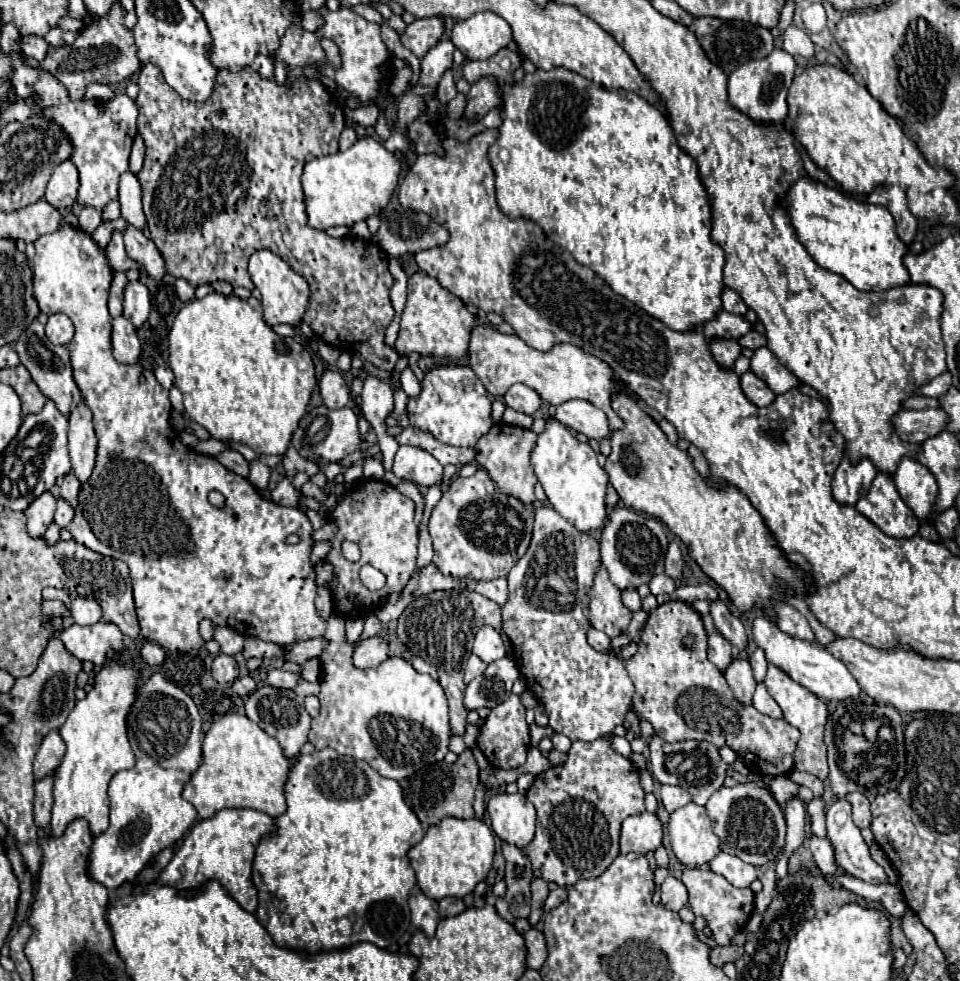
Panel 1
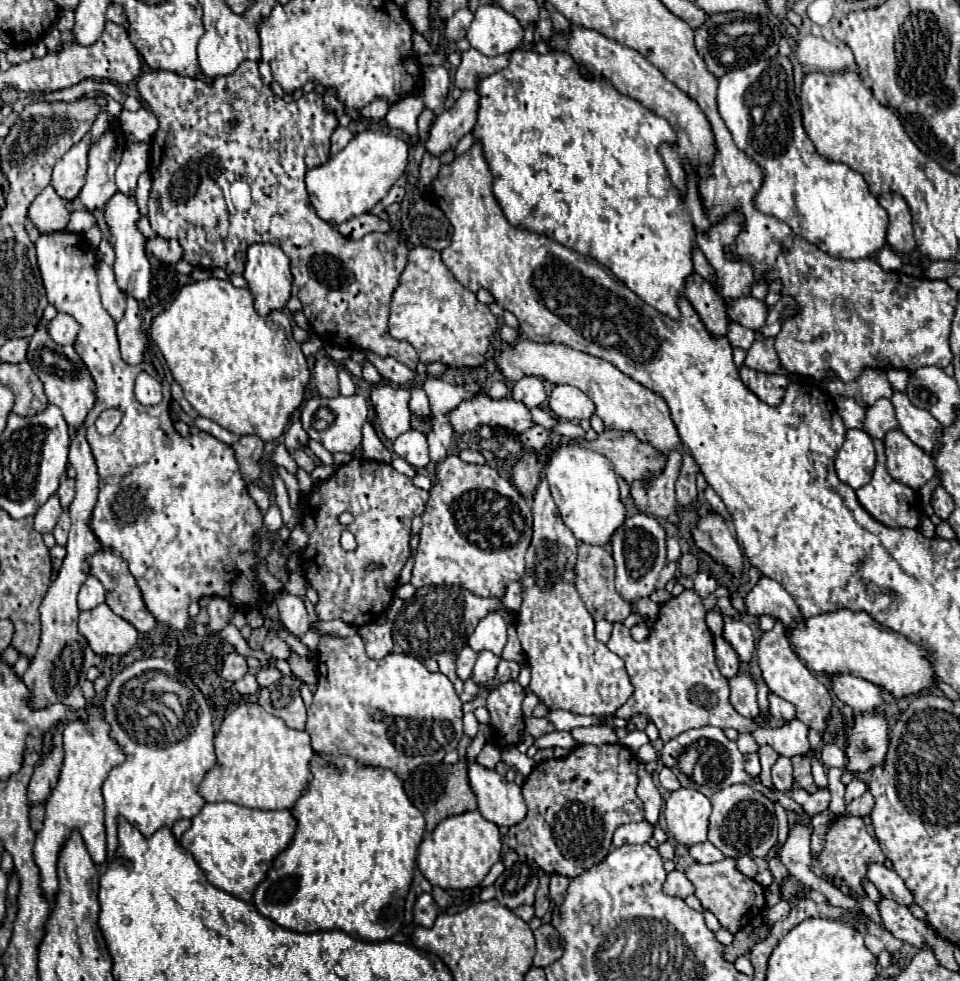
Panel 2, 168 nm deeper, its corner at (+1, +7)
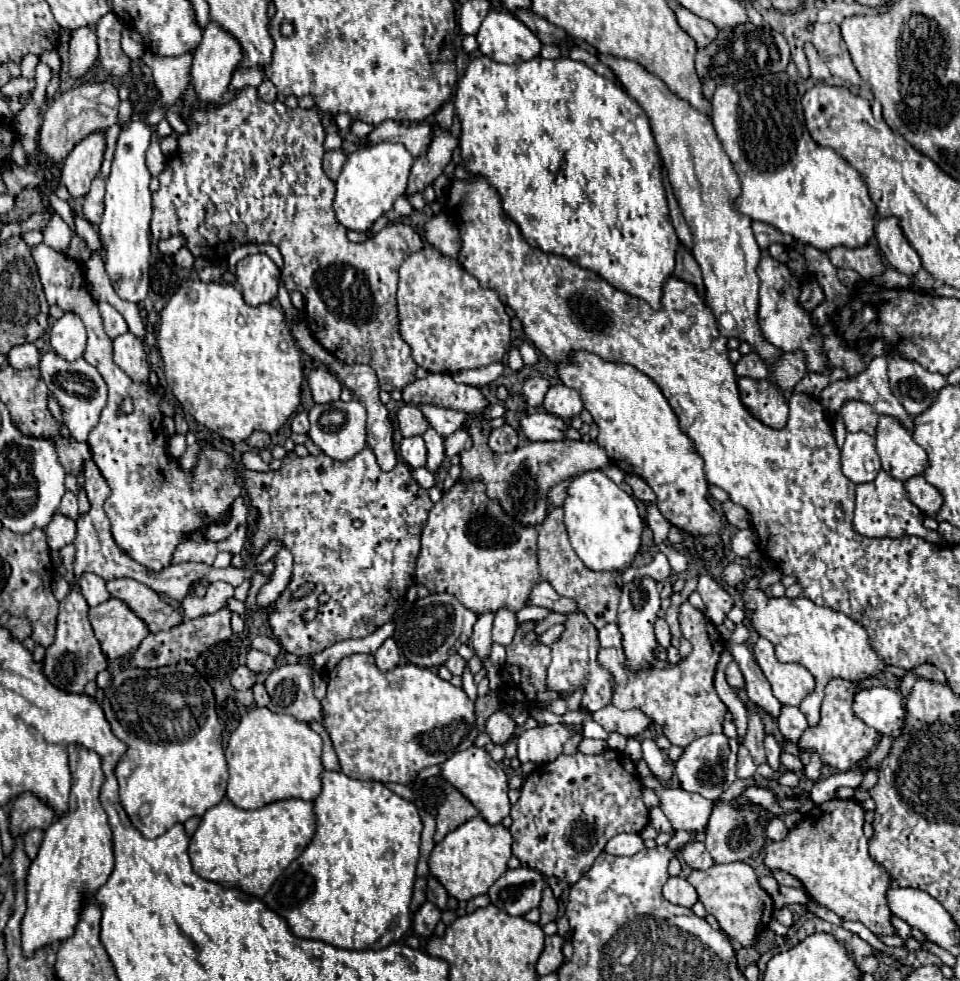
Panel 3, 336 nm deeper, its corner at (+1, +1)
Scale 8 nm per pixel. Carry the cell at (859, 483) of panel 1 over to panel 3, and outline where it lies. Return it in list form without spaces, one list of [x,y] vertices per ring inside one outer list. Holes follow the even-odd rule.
[[[863,431],[847,433],[841,449],[841,469],[843,475],[857,485],[873,481],[881,469],[875,439]]]

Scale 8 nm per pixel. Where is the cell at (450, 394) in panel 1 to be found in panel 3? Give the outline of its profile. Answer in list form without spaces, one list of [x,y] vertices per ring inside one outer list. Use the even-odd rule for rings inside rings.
[[[539,411],[539,413],[525,413],[519,419],[519,427],[529,441],[559,441],[565,439],[563,433],[567,423],[551,413]]]

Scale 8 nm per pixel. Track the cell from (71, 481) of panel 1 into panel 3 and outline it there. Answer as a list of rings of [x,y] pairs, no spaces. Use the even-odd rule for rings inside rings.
[[[67,491],[67,493],[63,495],[63,499],[61,499],[61,507],[59,507],[59,511],[61,511],[63,515],[67,515],[67,517],[71,517],[71,519],[75,519],[75,517],[79,515],[79,505],[77,505],[77,497],[75,497],[75,493],[71,493],[71,491]]]

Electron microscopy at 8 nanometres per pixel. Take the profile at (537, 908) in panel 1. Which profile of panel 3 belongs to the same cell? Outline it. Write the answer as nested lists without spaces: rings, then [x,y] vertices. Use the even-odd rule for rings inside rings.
[[[549,887],[543,889],[543,897],[541,897],[539,911],[541,911],[539,925],[545,925],[549,921],[555,921],[555,917],[557,917],[557,899],[553,897],[553,891]]]

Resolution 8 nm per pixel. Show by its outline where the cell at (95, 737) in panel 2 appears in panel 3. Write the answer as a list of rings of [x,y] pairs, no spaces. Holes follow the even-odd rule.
[[[69,745],[69,769],[73,775],[69,809],[67,813],[57,815],[45,829],[43,843],[37,857],[31,861],[27,875],[27,913],[21,925],[21,947],[27,957],[35,949],[71,937],[85,895],[93,897],[113,871],[111,829],[99,801],[105,781],[101,757],[87,747]]]

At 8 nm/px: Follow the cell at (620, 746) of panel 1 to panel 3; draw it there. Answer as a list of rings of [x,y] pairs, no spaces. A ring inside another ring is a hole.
[[[555,723],[547,727],[527,729],[519,735],[519,761],[535,761],[539,765],[555,761],[563,753],[563,745],[567,739],[577,735],[577,729],[567,729],[565,723]]]

